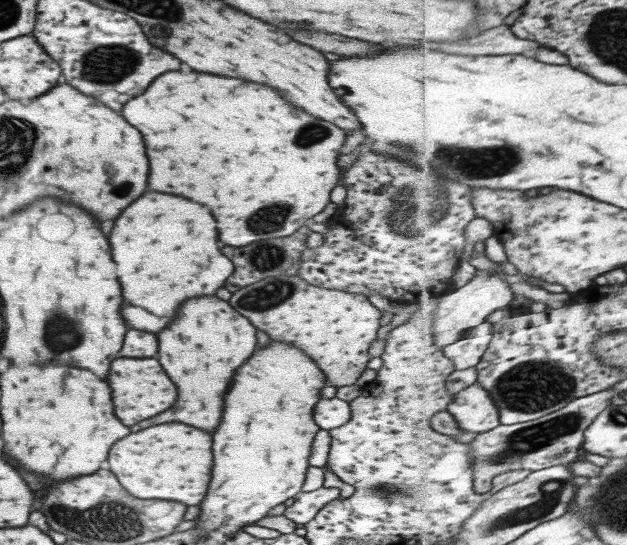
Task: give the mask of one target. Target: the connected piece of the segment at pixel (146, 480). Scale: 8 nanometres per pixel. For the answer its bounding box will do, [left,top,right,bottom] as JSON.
[106,422,212,506]

